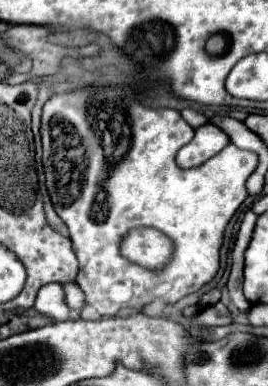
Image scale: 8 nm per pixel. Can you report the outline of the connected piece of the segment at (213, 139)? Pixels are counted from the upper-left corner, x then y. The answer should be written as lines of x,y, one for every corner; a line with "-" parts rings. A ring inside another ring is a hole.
205,123
195,131
195,137
177,153
177,163
181,167
195,167
215,156
223,147
231,143
229,135
213,123
-
217,131
217,133
213,133

